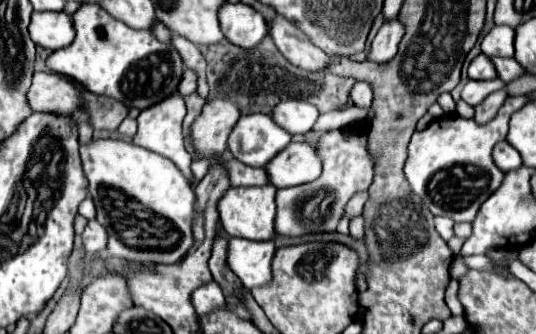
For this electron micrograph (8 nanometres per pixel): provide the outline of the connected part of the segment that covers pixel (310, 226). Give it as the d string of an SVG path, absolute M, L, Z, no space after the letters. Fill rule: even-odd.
M331 129L321 135L315 151L323 163L321 177L307 185L279 189L275 195L275 235L301 237L307 233L315 233L315 229L323 229L329 233L337 231L349 199L359 191L367 191L373 181L375 157L367 151L367 133L345 135L341 129Z

